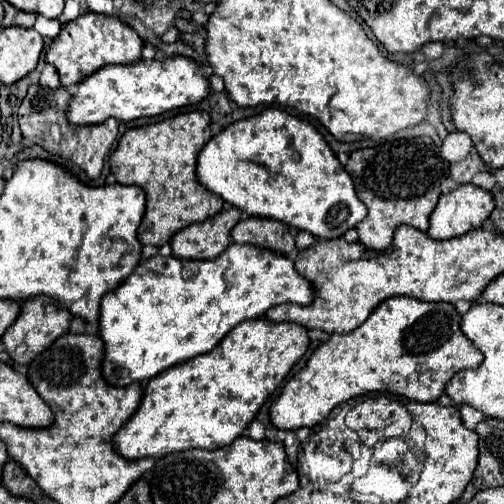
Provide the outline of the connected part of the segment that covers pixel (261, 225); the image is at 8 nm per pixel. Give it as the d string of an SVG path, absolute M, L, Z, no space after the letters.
M248 216L240 220L236 228L232 228L232 242L258 244L288 256L294 252L296 234L298 234L298 228L292 228L284 222L278 222L272 218Z

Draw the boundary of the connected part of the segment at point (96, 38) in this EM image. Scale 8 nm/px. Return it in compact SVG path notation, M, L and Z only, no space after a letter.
M86 12L76 20L68 22L60 36L50 44L46 52L46 62L56 68L64 88L76 86L82 78L96 72L106 64L132 64L142 58L144 42L126 22L116 16L100 16Z

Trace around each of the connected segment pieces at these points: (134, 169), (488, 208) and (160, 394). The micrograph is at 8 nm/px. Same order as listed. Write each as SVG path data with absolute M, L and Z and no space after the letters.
M184 112L156 124L130 128L110 154L112 174L120 184L136 184L146 192L146 214L138 228L142 244L164 246L180 228L218 214L224 200L206 190L196 178L196 156L212 138L210 114Z
M462 184L460 188L442 194L436 210L430 216L428 236L434 240L462 236L482 222L494 210L494 196L476 184Z
M256 318L238 324L228 336L224 336L224 340L212 352L186 360L184 364L176 364L164 370L160 376L148 380L140 408L114 436L116 450L128 460L138 460L148 456L162 458L170 452L190 448L216 450L232 444L232 440L236 440L254 420L266 398L284 382L294 364L304 356L308 344L308 330L300 324L272 324L272 320L268 318Z

